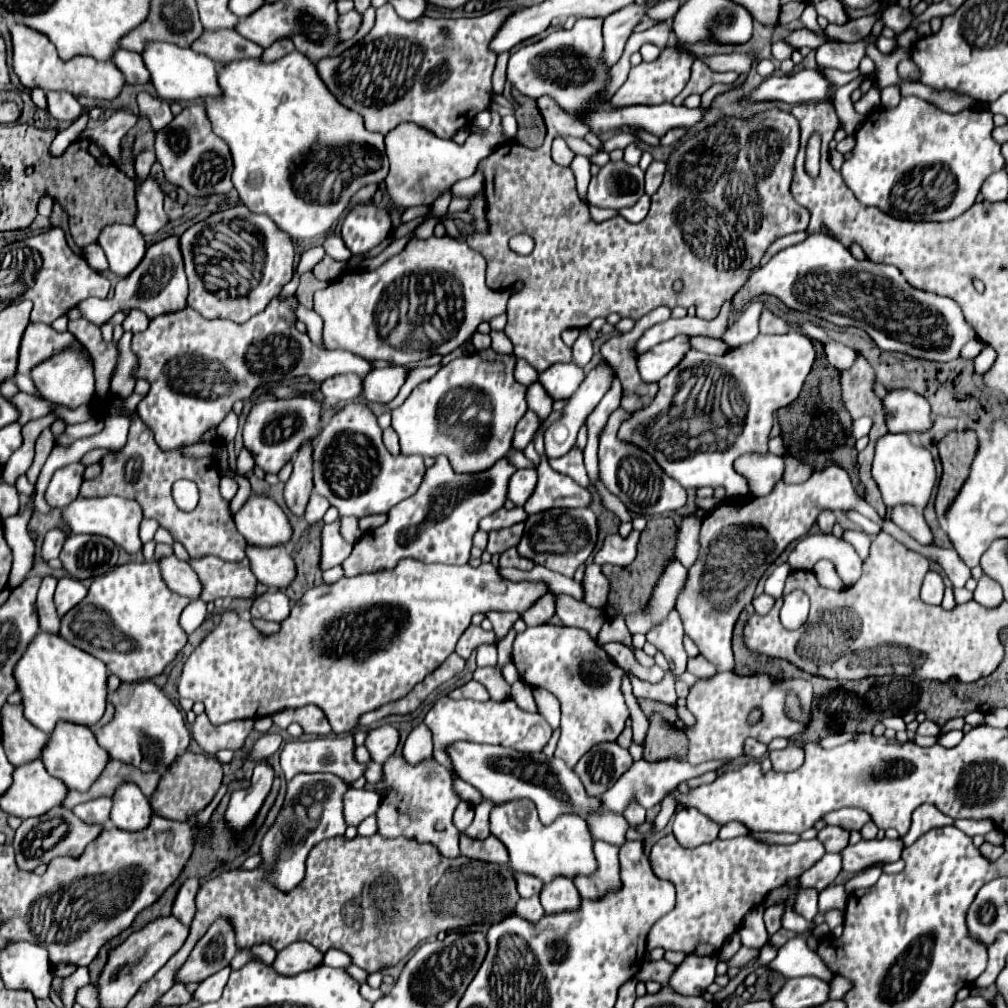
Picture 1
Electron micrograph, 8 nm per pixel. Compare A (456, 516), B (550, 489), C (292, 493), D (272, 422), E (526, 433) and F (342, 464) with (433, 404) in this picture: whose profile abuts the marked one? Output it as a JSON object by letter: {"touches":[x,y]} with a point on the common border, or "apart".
{"A":{"touches":[466,473]},"B":"apart","C":"apart","D":"apart","E":{"touches":[514,428]},"F":{"touches":[413,454]}}

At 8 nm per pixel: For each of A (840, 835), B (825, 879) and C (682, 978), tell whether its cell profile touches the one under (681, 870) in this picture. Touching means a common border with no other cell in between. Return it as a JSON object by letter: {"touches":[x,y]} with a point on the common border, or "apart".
{"A":{"touches":[821,843]},"B":{"touches":[811,867]},"C":{"touches":[701,956]}}

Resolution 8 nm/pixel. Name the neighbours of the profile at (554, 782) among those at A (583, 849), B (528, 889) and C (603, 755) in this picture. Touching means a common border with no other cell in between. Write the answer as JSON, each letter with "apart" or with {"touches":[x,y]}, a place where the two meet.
{"A":{"touches":[536,810]},"B":"apart","C":{"touches":[582,785]}}

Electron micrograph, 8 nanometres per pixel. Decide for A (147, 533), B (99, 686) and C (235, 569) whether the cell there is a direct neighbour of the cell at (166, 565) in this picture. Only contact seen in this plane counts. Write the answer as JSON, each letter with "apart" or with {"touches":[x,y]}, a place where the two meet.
{"A":"apart","B":"apart","C":{"touches":[197,577]}}

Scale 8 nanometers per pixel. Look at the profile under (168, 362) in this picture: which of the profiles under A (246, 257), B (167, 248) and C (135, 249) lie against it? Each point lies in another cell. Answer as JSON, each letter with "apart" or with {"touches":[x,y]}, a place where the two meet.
{"A":{"touches":[227,318]},"B":{"touches":[169,313]},"C":"apart"}

